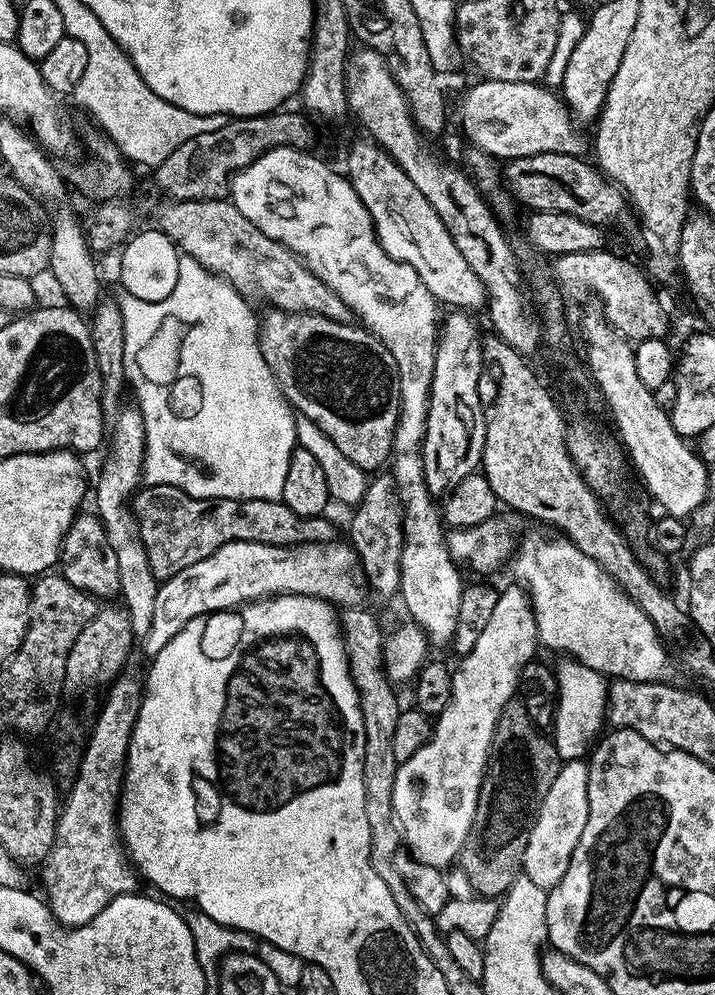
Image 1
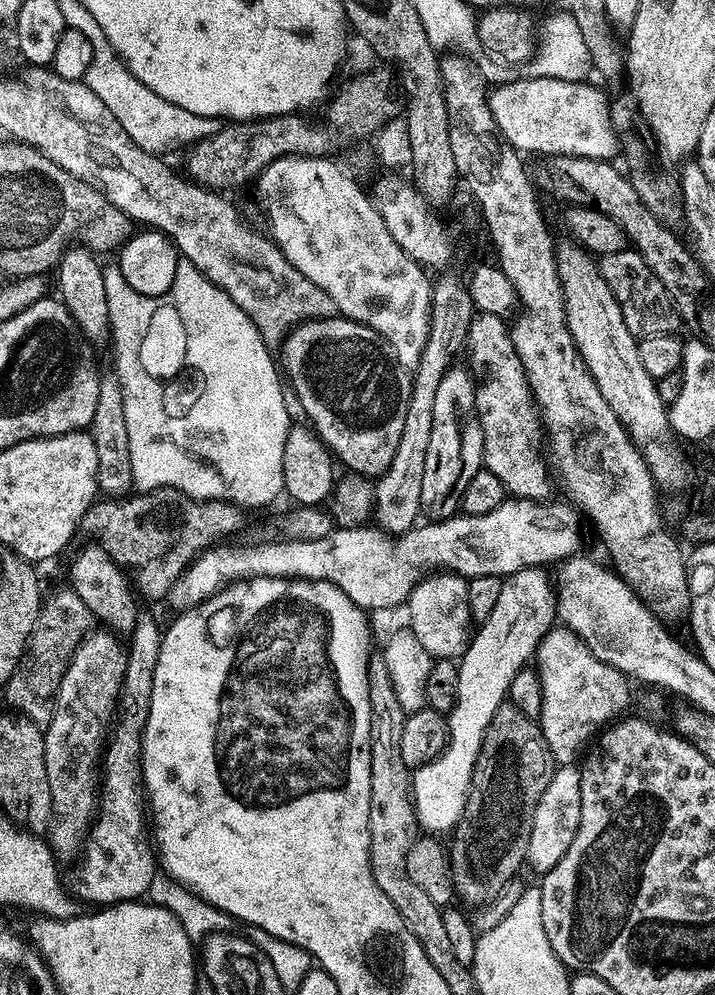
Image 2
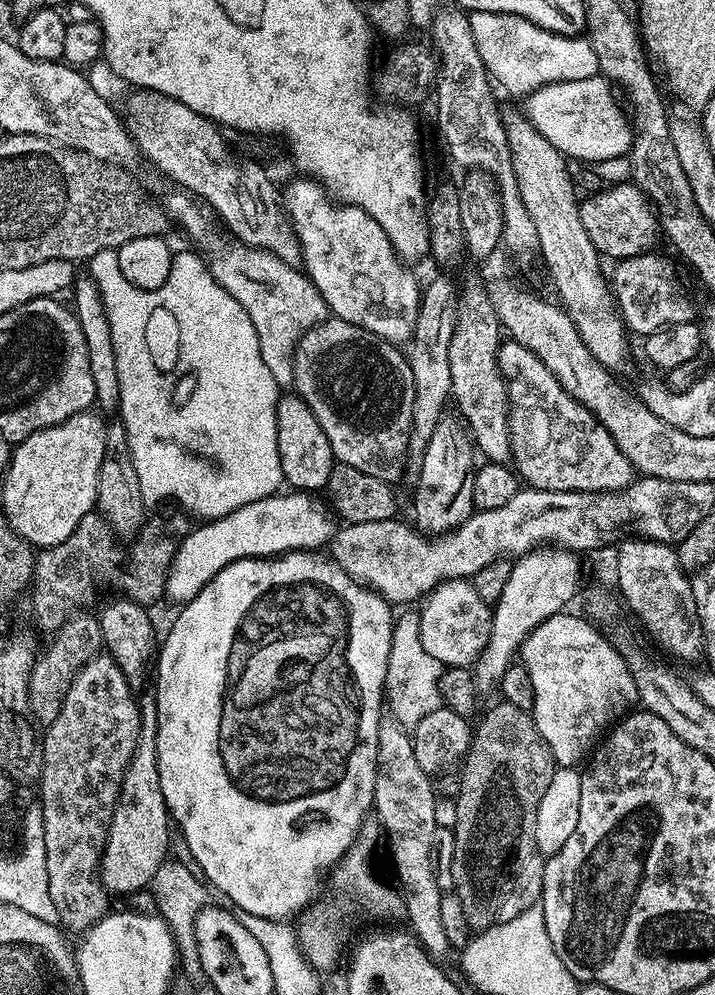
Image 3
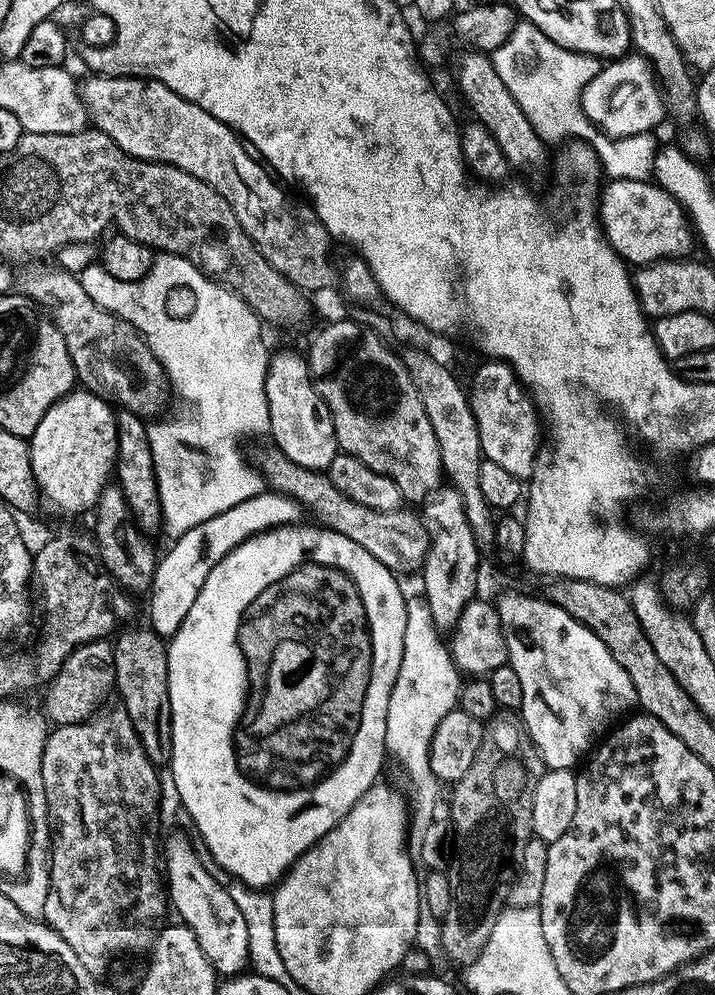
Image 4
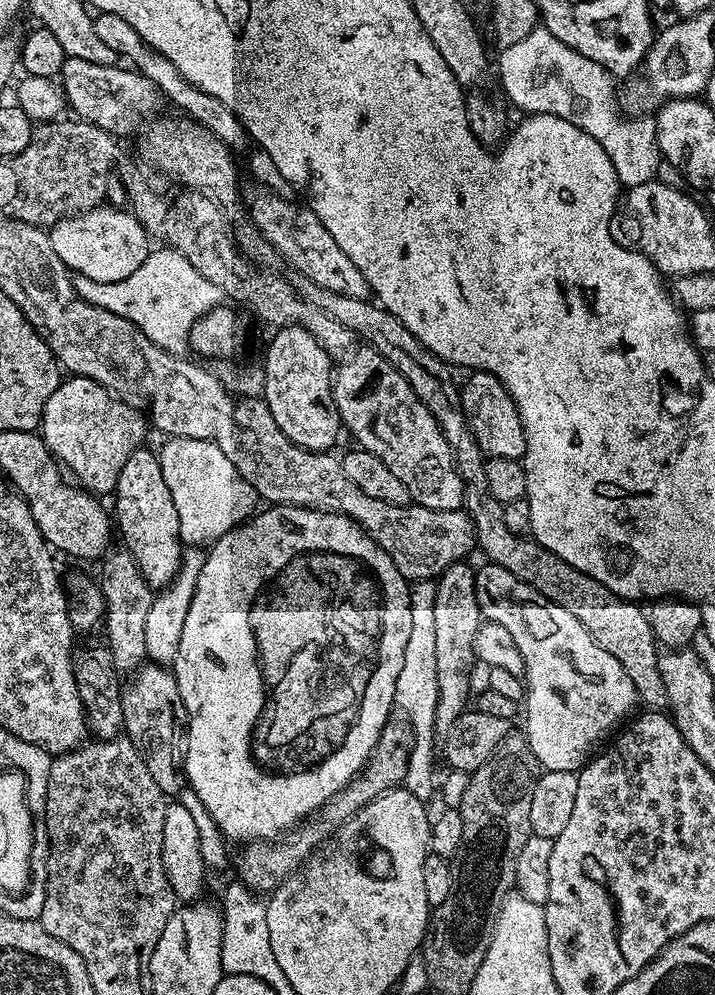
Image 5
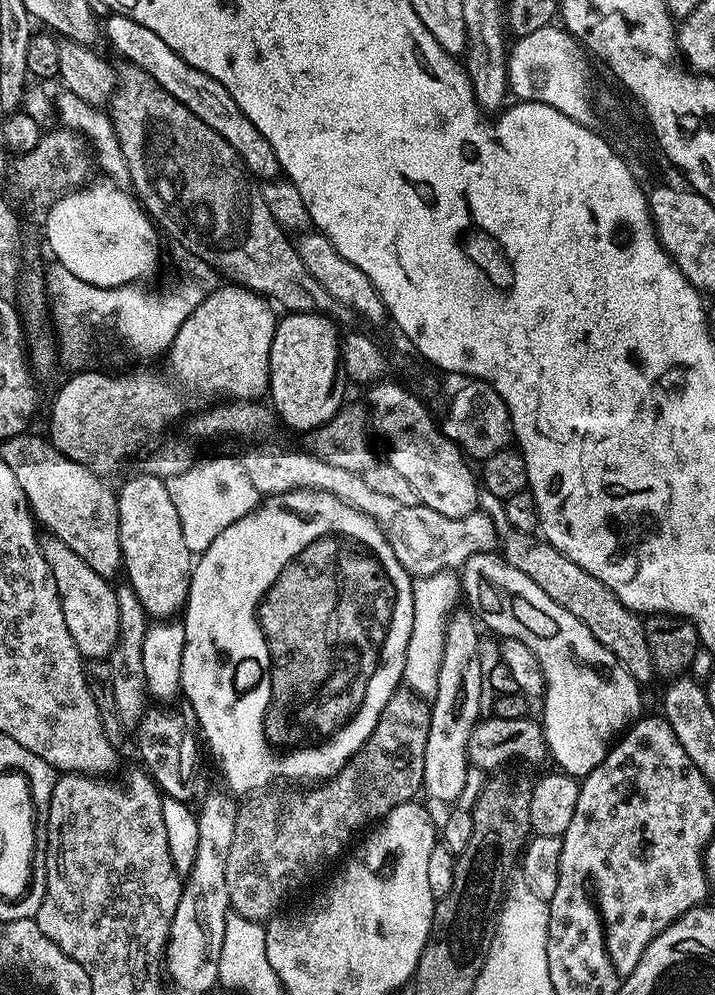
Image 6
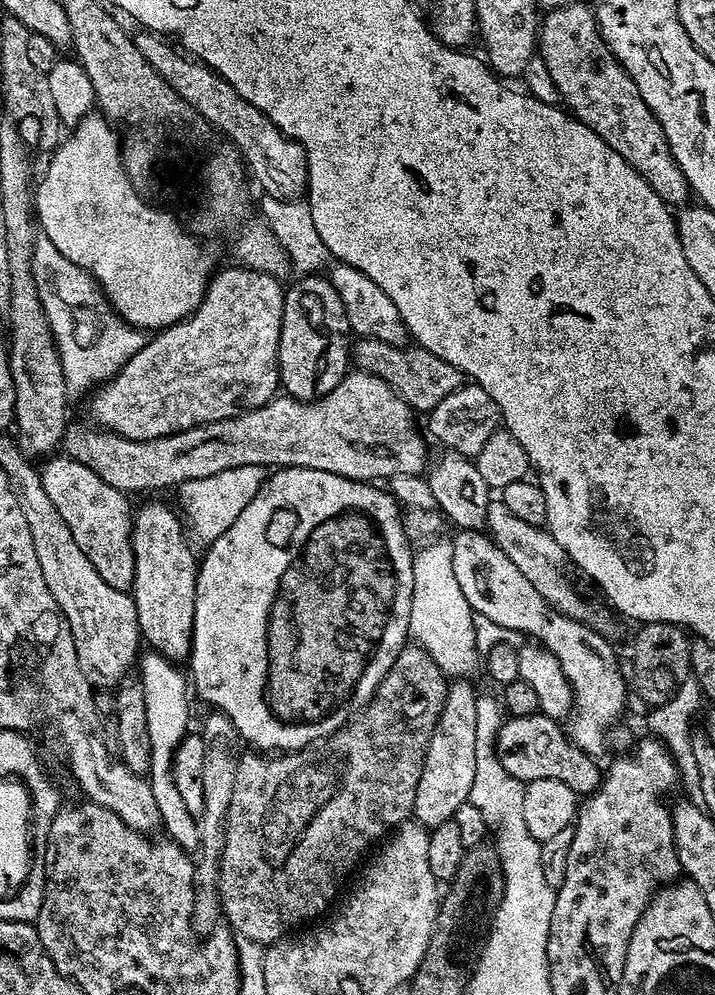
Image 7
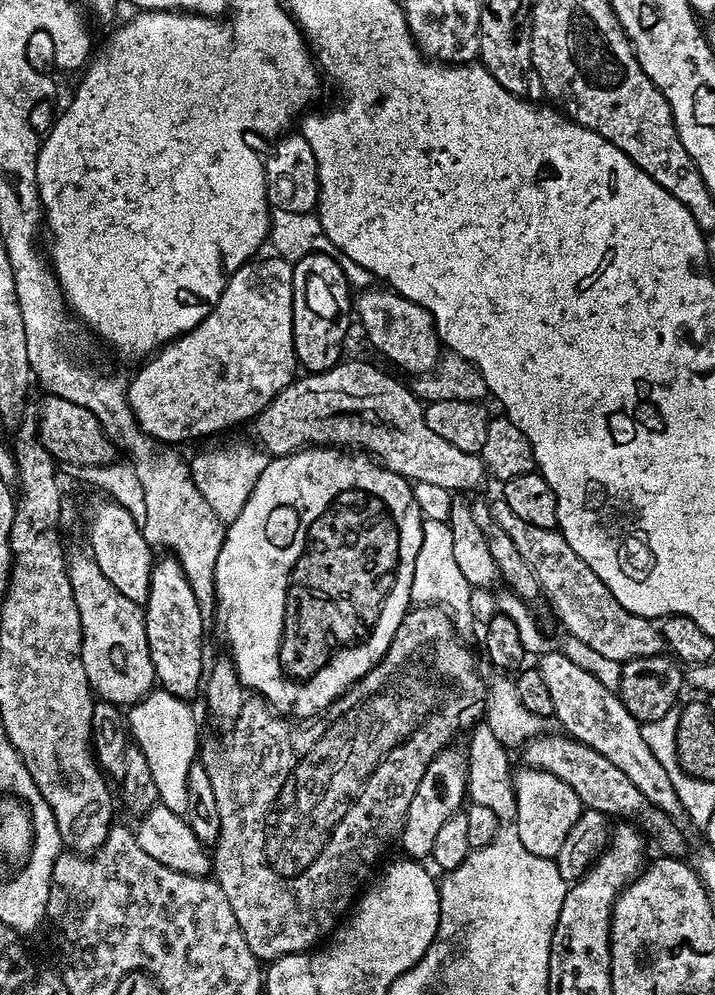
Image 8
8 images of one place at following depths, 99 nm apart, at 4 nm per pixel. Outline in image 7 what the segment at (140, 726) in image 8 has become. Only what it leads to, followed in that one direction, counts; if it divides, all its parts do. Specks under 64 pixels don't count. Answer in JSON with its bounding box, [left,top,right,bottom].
[138,651,200,849]

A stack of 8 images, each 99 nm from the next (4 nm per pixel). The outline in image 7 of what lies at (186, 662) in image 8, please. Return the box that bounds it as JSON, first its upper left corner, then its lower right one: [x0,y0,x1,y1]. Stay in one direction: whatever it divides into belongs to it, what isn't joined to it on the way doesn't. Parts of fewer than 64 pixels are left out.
[130,504,198,662]

